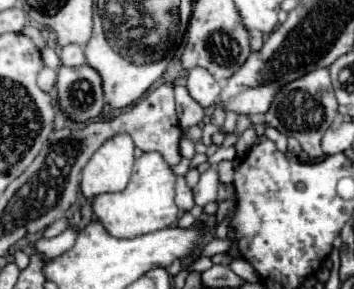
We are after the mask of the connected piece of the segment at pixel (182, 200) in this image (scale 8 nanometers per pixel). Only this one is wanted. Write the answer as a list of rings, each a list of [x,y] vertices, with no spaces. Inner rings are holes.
[[[177,176],[177,182],[175,182],[175,204],[181,212],[187,212],[193,208],[193,192],[187,186],[183,176]]]

